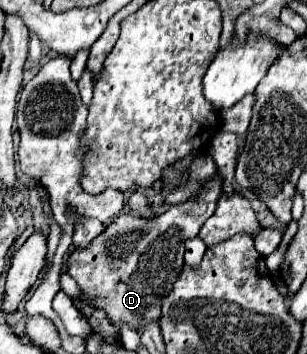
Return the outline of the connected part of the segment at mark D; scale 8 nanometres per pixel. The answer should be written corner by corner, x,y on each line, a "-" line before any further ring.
216,176
186,206
172,206
154,218
120,214
88,246
74,248
66,260
66,272
78,282
84,302
100,308
118,332
122,324
138,328
158,322
162,302
184,268
184,242
196,238
202,224
214,214
220,190
222,178

